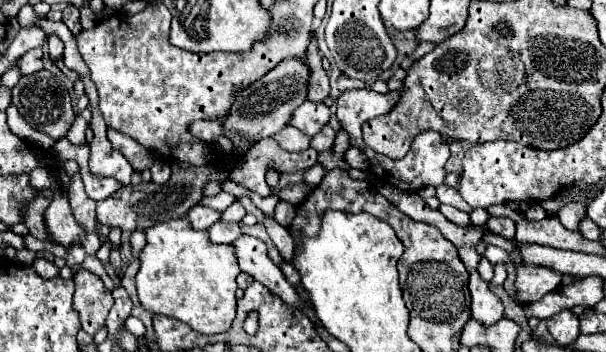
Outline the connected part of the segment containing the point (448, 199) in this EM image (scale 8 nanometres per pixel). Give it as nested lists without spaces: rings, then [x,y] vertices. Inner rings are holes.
[[[444,184],[444,186],[440,186],[440,188],[438,188],[436,198],[438,198],[442,204],[456,206],[459,210],[464,210],[464,200],[460,194],[458,194],[458,190],[456,190],[456,188],[450,188],[450,186],[446,186],[446,184]]]

